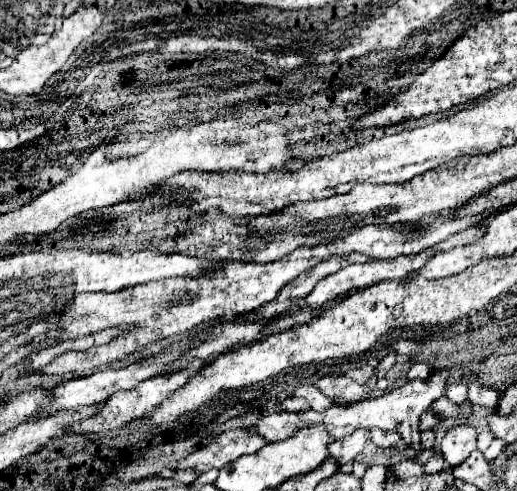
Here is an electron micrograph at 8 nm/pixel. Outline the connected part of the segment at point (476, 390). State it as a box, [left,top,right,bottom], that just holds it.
[468,383,498,409]

